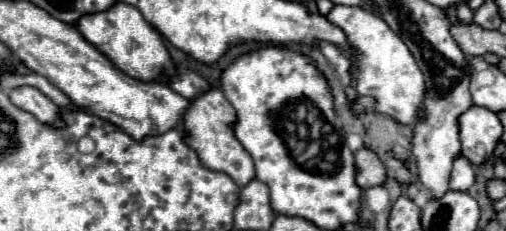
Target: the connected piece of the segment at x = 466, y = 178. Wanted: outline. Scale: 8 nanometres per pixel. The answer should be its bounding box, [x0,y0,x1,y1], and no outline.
[449,156,475,192]

